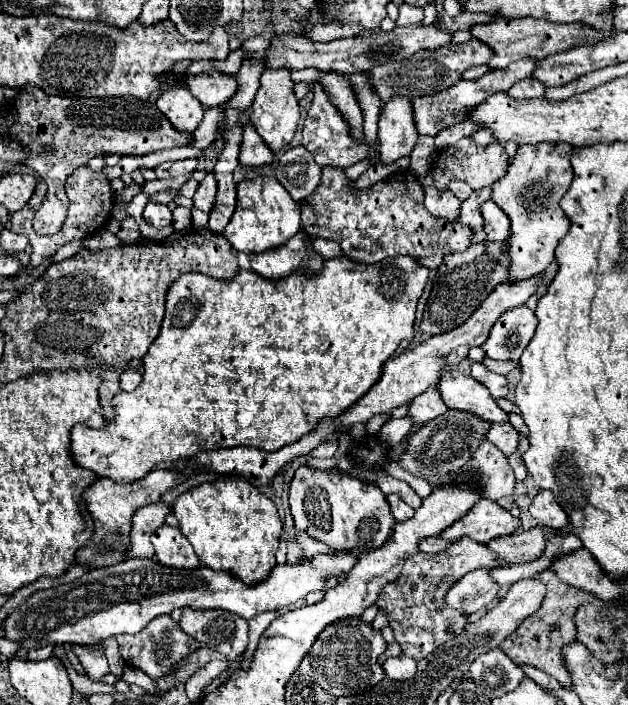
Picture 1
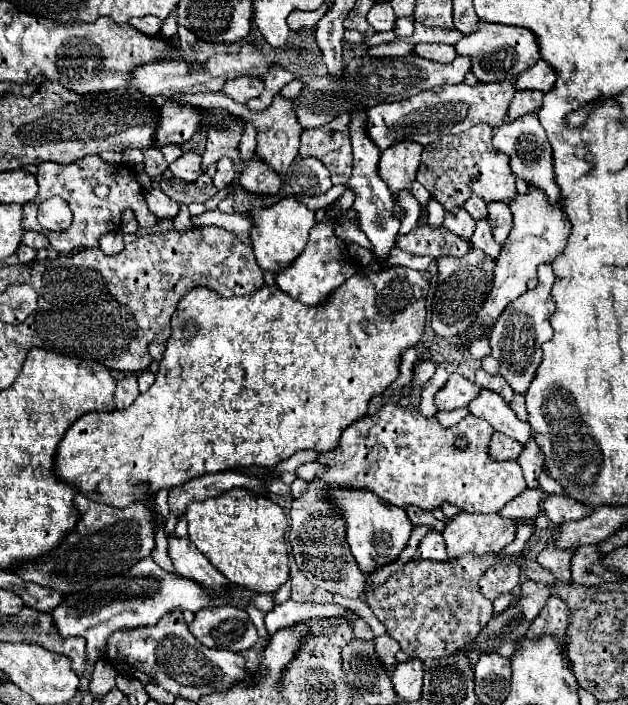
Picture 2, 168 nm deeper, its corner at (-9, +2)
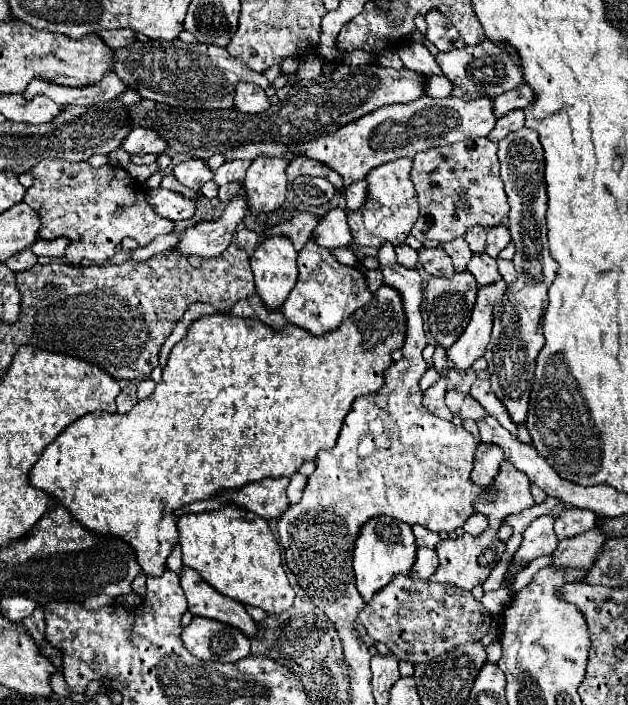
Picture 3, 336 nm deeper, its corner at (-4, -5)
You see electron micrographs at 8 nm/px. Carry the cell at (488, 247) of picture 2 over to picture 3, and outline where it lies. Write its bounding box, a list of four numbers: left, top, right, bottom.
[467,253,499,287]

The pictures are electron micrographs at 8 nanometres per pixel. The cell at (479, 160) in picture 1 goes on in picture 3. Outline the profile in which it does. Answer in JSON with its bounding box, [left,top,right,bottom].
[411,137,509,241]

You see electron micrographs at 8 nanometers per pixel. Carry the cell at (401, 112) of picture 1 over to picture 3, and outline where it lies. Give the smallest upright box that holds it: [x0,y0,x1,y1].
[347,159,419,259]

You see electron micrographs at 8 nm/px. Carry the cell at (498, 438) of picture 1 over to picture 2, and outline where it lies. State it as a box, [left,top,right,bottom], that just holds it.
[488,432,524,462]

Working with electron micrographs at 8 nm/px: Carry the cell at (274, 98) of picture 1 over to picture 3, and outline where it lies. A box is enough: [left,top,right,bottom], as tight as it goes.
[243,157,289,213]

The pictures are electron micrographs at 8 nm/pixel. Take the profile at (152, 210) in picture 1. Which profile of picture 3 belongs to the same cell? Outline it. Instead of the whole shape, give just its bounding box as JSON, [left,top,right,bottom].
[147,189,195,221]

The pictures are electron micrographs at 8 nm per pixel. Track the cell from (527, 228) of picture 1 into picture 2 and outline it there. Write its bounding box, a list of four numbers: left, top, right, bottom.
[476,188,568,338]

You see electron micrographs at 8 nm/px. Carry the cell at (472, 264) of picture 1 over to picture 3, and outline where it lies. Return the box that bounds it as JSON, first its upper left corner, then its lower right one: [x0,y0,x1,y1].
[425,271,479,349]

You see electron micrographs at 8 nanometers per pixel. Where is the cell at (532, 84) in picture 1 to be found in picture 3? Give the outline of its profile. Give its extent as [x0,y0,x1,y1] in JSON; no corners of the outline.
[487,109,525,143]

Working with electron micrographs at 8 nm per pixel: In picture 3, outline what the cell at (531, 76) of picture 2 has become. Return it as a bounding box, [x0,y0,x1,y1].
[493,85,533,117]

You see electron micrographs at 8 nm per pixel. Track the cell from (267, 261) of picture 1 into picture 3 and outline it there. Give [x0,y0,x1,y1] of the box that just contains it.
[281,239,373,335]

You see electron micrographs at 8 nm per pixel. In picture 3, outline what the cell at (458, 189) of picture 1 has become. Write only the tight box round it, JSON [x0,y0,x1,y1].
[465,225,487,253]

